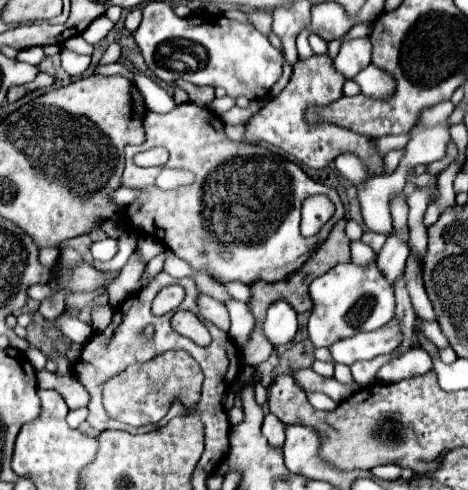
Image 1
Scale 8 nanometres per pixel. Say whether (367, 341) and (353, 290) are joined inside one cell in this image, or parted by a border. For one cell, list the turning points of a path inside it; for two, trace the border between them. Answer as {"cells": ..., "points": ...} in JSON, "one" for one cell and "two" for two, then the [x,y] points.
{"cells":"two","points":[[329,348],[335,342],[345,338],[352,338],[359,332],[378,330],[394,319]]}

